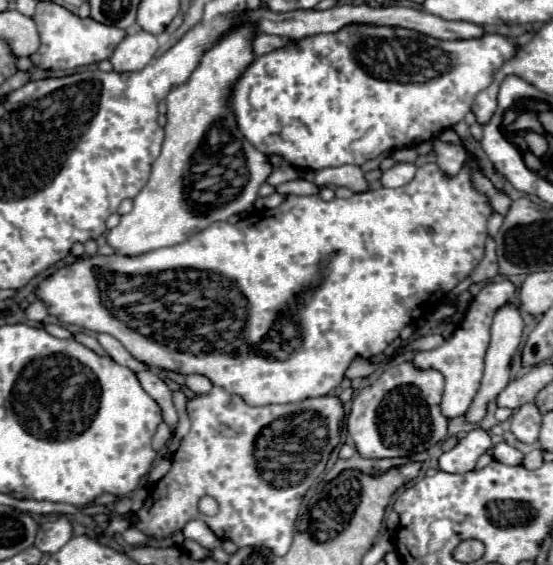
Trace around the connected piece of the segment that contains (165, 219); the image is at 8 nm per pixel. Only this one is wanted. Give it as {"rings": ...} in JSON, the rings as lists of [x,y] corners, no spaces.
{"rings":[[[251,29],[247,33],[229,33],[209,49],[199,67],[191,73],[187,83],[177,85],[167,95],[167,125],[165,129],[165,141],[161,147],[161,155],[153,163],[151,177],[147,185],[139,191],[139,195],[133,199],[131,213],[121,215],[121,223],[105,233],[105,241],[109,247],[115,249],[119,255],[143,255],[147,251],[169,247],[183,243],[187,237],[207,229],[215,221],[227,221],[231,215],[239,215],[245,211],[255,209],[255,199],[259,187],[267,181],[267,177],[273,171],[273,165],[269,163],[269,157],[265,153],[259,153],[237,129],[235,117],[227,105],[227,97],[239,79],[239,73],[247,69],[247,65],[253,61],[251,53]]]}

